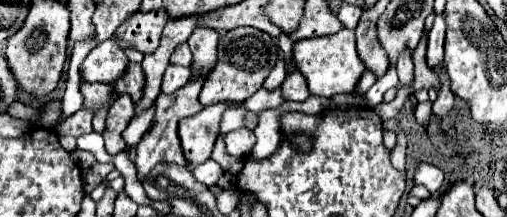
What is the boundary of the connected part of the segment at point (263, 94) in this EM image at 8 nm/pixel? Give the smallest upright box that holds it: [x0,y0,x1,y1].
[242,86,284,111]

